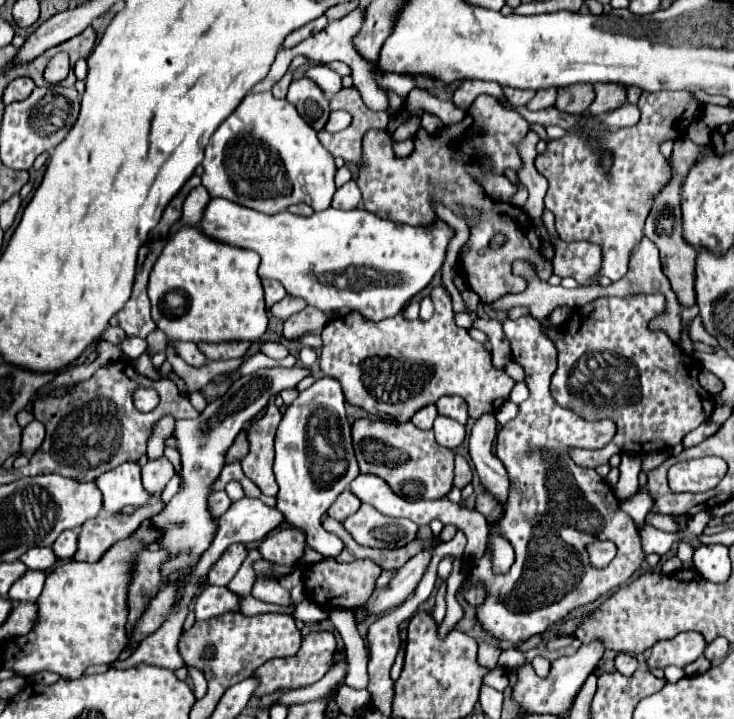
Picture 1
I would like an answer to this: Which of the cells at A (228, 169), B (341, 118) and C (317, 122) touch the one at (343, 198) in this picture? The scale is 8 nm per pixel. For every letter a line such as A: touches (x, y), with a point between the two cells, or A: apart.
A: touches (332, 196)
B: apart
C: apart

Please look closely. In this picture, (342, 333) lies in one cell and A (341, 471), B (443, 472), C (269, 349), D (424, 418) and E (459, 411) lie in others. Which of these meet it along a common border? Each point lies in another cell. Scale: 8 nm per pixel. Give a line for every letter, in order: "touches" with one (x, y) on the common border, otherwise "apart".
A: touches (338, 383)
B: touches (392, 420)
C: apart
D: touches (420, 408)
E: touches (457, 396)

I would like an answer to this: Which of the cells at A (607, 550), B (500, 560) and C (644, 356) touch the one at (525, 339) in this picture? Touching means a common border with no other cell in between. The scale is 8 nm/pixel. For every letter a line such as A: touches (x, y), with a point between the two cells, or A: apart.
A: touches (609, 561)
B: touches (491, 558)
C: touches (574, 411)

